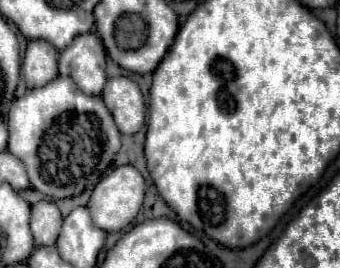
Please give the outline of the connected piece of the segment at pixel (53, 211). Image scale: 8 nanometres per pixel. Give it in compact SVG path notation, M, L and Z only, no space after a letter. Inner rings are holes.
M40 201L32 205L30 229L34 233L36 245L54 245L62 227L62 215L56 203Z

